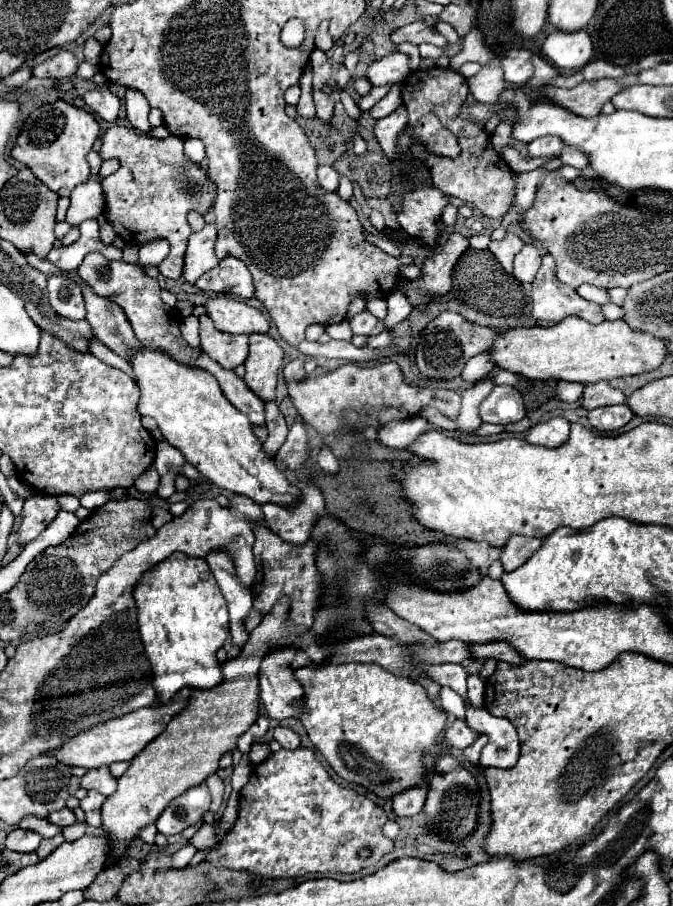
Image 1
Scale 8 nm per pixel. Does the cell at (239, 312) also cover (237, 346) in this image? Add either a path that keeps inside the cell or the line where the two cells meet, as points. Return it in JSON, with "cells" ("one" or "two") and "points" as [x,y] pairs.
{"cells":"two","points":[[207,314],[213,320],[215,327],[218,330],[223,331],[223,333],[230,333],[231,335],[248,336]]}

